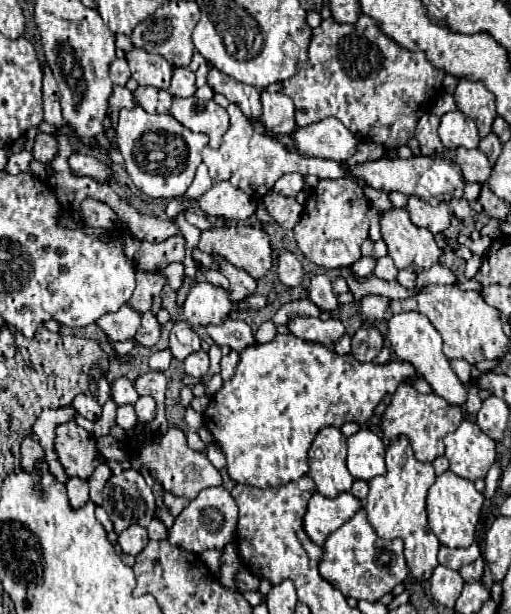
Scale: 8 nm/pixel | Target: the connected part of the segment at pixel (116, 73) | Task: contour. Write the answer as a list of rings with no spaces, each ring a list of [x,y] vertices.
[[[115,60],[113,64],[111,64],[111,80],[113,80],[113,84],[121,84],[121,86],[125,86],[127,84],[127,80],[131,78],[131,72],[129,72],[129,66],[127,66],[127,62],[125,60]]]

